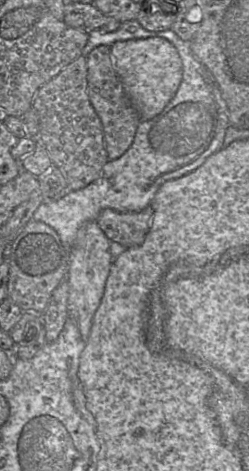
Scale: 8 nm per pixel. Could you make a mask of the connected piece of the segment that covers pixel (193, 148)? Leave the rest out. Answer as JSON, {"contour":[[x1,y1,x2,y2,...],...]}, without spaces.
{"contour":[[134,19,122,22,113,32,90,32,82,54,88,56,99,45,111,46,117,41,150,37,161,37,170,41,179,53,183,65,183,78,174,97,153,119,140,121,131,146,119,158,108,160,95,181,84,188,70,190,60,199,43,201,32,216,32,219,52,227,63,245,69,249,76,239,79,227,87,221,96,221,103,209,111,208,119,212,143,210,151,204,163,182,195,170,210,155,224,147,225,133,230,126,228,107,217,83,194,56,190,41,182,40,171,29,146,30]]}

